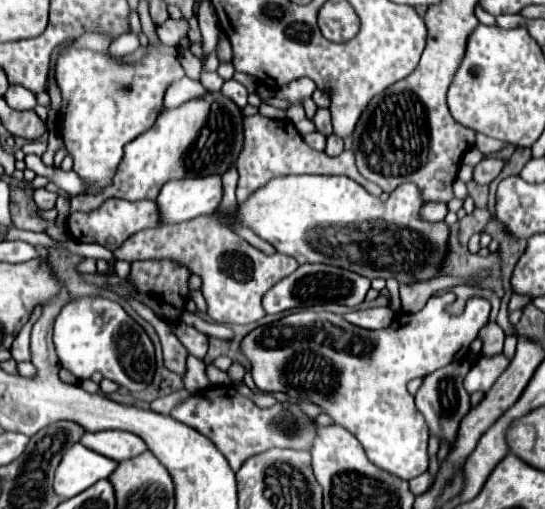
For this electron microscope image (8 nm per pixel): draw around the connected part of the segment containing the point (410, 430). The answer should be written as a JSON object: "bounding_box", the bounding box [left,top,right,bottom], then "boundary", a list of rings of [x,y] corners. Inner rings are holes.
{"bounding_box":[241,293,491,480],"boundary":[[[445,293],[441,297],[431,297],[419,313],[399,313],[391,327],[381,331],[359,329],[335,313],[315,313],[315,311],[295,311],[275,323],[253,329],[241,343],[243,355],[249,359],[253,369],[255,385],[265,391],[283,391],[293,401],[317,403],[327,415],[335,419],[337,425],[351,431],[363,445],[369,461],[403,480],[410,480],[427,471],[429,453],[427,441],[423,437],[423,415],[417,411],[413,397],[407,393],[407,383],[411,379],[423,377],[423,371],[435,371],[451,361],[465,359],[471,341],[485,327],[491,309],[489,299],[469,297],[463,313],[449,315],[447,305],[457,299],[455,293]]]}

